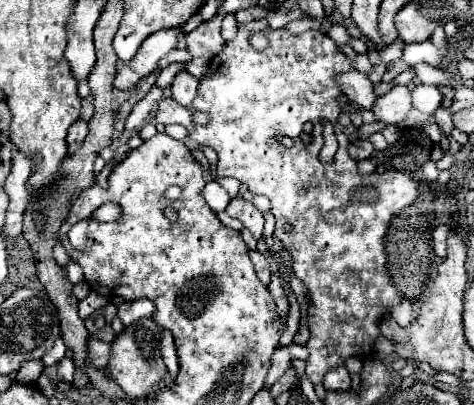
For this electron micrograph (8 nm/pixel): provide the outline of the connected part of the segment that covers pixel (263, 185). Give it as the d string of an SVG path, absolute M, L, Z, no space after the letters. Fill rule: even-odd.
M252 21L238 25L236 39L228 41L224 49L212 57L208 65L208 73L200 79L198 95L190 107L182 107L172 99L162 99L156 111L156 123L162 125L184 125L200 145L212 147L218 153L216 175L218 177L236 177L240 183L248 185L248 189L256 195L266 195L272 203L272 211L276 217L274 237L282 241L282 245L292 255L292 269L298 279L302 279L310 291L310 309L308 309L308 325L310 339L306 343L310 357L306 361L308 379L318 385L322 383L324 373L334 367L344 365L348 357L368 357L372 353L374 341L382 335L380 321L390 317L392 311L400 305L400 295L392 285L392 279L386 269L386 233L392 217L414 205L418 199L418 185L414 179L404 175L402 171L390 171L388 175L362 175L358 171L358 163L350 157L348 145L350 139L344 135L344 127L338 123L340 103L338 95L342 89L334 81L338 73L346 73L352 69L352 61L344 55L338 45L322 31L306 31L300 35L292 35L286 27L270 33L270 47L262 53L254 51L248 43L248 35L252 31L268 29L268 21ZM194 111L206 111L212 119L206 127L192 123ZM320 117L326 117L334 125L334 133L338 137L338 153L332 163L322 163L318 153L324 145L322 123ZM306 121L312 121L314 133L310 143L302 143L302 127ZM286 133L286 137L294 139L294 145L284 147L276 135ZM370 183L380 193L376 203L350 203L350 193L362 185ZM284 223L292 225L292 231L284 231Z

